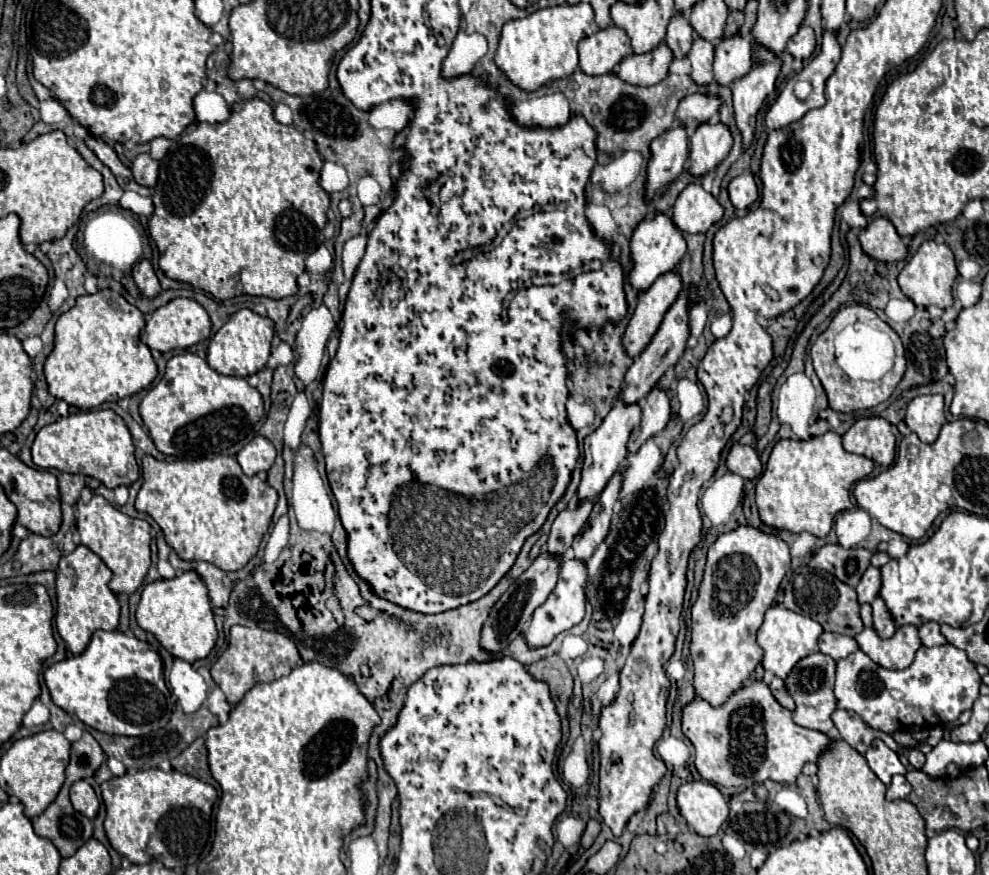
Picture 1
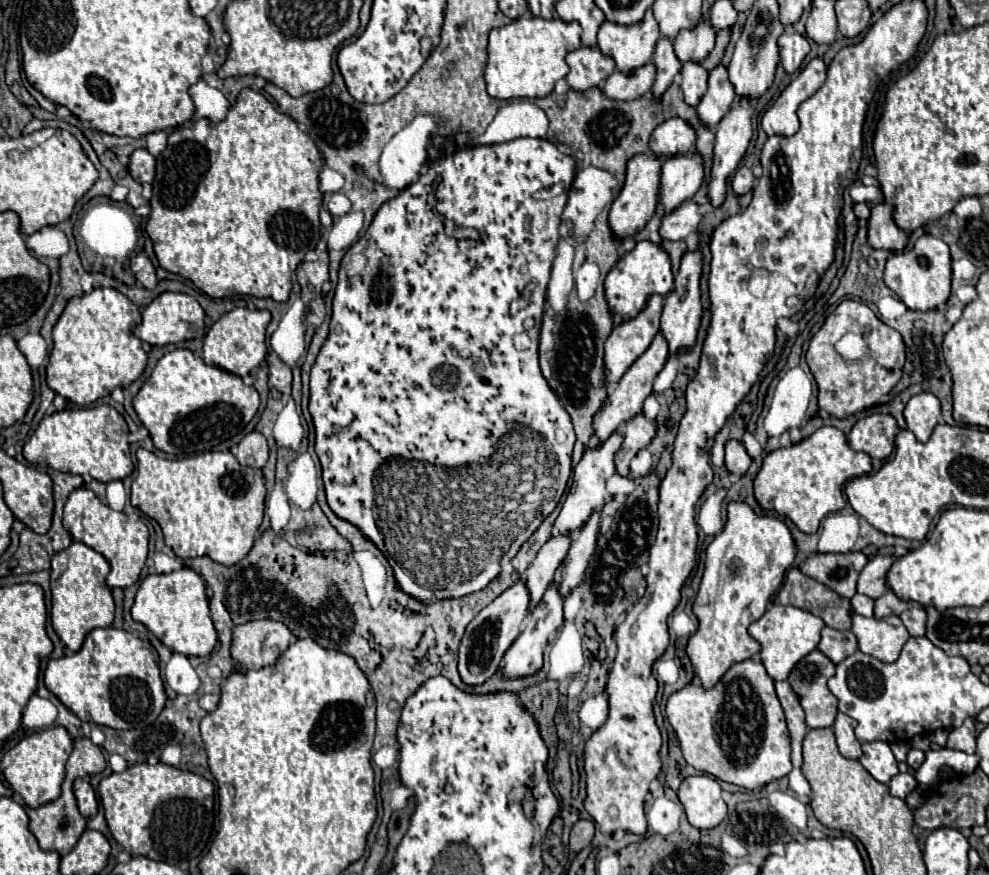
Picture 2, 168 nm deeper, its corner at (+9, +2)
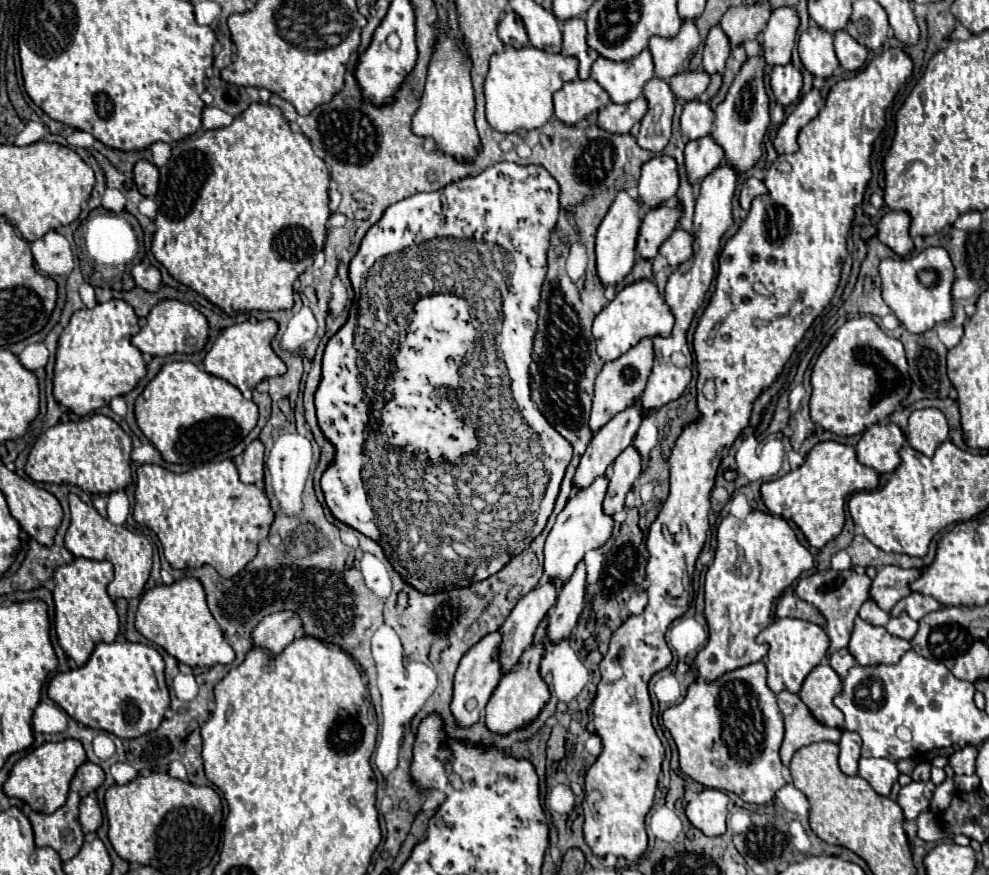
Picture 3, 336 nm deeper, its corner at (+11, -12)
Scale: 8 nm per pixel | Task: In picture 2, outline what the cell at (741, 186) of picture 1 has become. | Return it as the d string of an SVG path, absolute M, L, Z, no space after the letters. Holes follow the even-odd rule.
M739 167L737 173L733 175L733 181L731 181L733 193L735 193L735 195L745 195L745 193L749 193L751 187L753 187L753 179L755 179L755 177L753 177L751 169Z

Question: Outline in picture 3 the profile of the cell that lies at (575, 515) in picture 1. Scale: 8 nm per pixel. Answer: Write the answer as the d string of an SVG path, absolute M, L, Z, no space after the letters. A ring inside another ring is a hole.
M545 583L543 587L527 593L505 619L499 645L499 665L503 675L515 667L523 651L533 643L533 633L547 611L553 607L555 597L555 585Z

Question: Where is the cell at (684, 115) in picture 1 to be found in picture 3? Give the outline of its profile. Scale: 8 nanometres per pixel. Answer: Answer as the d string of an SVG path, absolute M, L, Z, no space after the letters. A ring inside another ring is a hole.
M655 157L641 167L639 205L643 209L657 209L675 197L679 187L677 163L673 157Z

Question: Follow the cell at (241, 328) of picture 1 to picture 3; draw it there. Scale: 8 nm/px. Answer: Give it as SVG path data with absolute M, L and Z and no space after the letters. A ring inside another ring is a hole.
M273 319L257 321L257 323L247 321L247 323L227 327L217 337L211 351L205 355L205 359L203 359L205 371L215 375L215 377L221 377L221 379L229 381L231 385L235 385L243 393L255 389L255 385L261 383L263 379L283 375L287 371L287 367L285 367L283 359L279 359L277 353L271 347L271 341L277 335L277 329L279 329L279 325Z

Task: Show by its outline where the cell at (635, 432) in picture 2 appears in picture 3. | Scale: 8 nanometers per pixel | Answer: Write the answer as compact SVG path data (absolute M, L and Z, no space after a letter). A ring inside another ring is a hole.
M627 447L617 457L617 461L611 467L611 473L607 475L609 487L607 487L607 495L603 501L605 515L613 517L615 513L619 513L623 509L625 497L631 491L633 483L637 481L639 473L641 473L641 457L639 457L635 447Z

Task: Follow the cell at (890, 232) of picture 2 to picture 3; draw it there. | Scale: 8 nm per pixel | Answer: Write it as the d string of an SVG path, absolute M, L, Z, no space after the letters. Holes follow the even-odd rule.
M889 211L881 217L877 225L877 237L881 243L891 247L899 257L907 257L913 249L913 239L909 235L911 217L905 211Z

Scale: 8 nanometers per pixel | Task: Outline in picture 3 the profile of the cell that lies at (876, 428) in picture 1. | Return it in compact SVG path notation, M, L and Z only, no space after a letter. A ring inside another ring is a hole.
M895 423L871 425L857 443L857 459L877 473L895 471L901 463L899 449L907 437Z

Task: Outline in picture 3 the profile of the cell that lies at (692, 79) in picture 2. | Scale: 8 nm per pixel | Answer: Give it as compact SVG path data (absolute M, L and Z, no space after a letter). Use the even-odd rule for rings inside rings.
M689 101L683 105L683 115L681 115L681 133L689 141L697 141L705 135L711 133L713 129L713 111L707 103L701 101Z

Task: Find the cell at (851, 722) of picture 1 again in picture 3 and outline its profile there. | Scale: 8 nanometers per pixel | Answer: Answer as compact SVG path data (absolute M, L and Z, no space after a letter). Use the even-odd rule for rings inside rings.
M845 731L841 741L839 741L839 765L841 771L845 775L857 775L857 761L859 761L859 753L861 753L861 737L857 733Z

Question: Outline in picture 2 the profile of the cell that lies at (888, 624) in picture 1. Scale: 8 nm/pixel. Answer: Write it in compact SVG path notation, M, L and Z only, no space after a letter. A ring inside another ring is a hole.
M891 591L883 593L883 597L875 599L875 613L873 617L889 617L889 615L901 615L905 609L911 609L915 603L905 603L901 599L897 599Z

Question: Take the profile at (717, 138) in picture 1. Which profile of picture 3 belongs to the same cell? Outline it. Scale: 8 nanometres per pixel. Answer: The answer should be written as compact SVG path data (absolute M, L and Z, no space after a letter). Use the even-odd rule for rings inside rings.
M661 205L659 209L647 211L641 221L641 227L639 227L637 257L653 261L661 243L675 231L679 217L681 217L679 205L675 205L675 207Z

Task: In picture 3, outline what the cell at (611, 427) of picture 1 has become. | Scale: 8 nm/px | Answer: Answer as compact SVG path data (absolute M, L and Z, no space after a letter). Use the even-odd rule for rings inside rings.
M597 477L591 487L583 491L575 491L565 509L559 513L557 523L553 525L547 541L545 541L545 561L543 573L551 583L565 585L565 581L573 575L577 563L583 559L585 551L599 549L607 543L613 531L613 519L603 513L603 497L607 491L607 477Z

